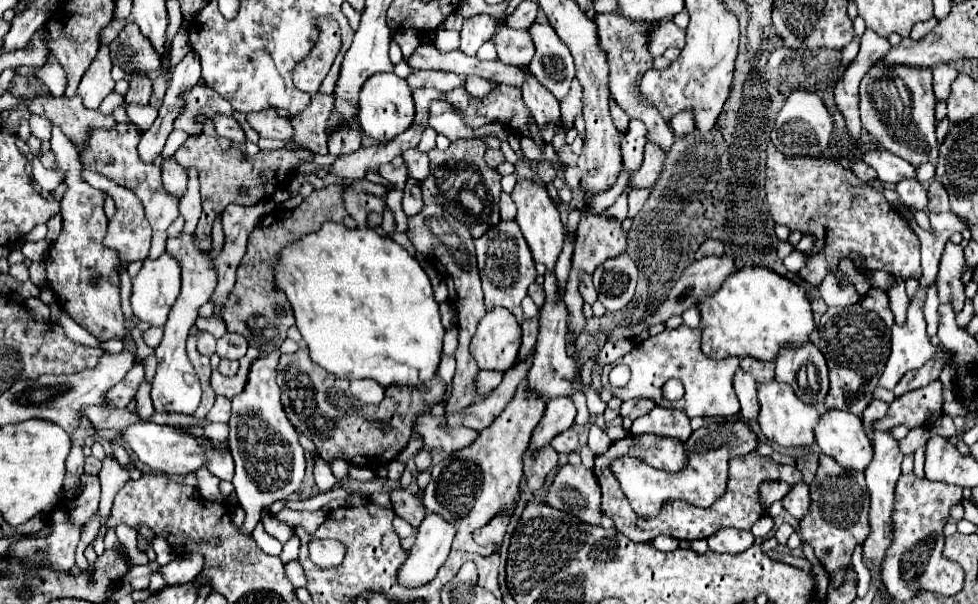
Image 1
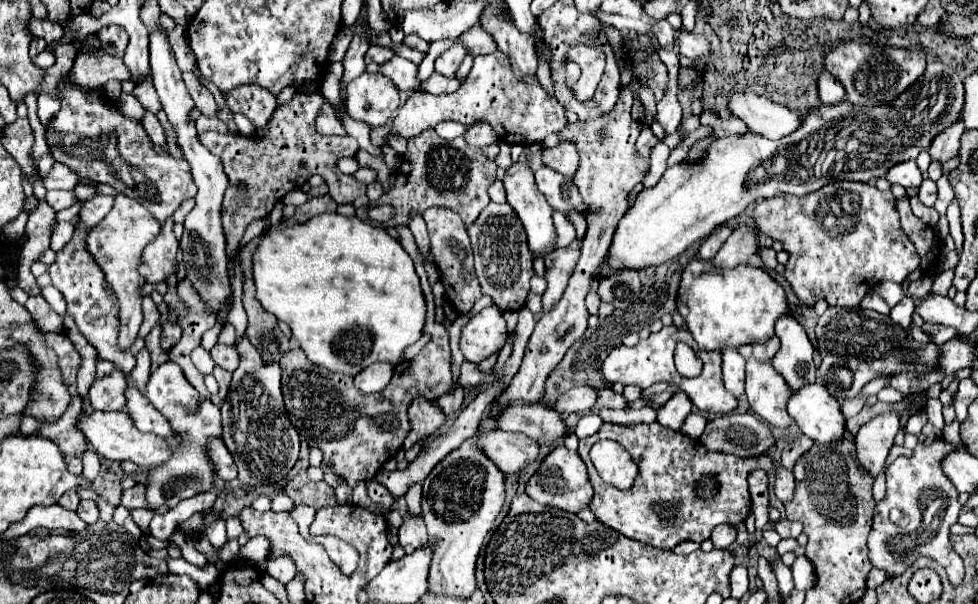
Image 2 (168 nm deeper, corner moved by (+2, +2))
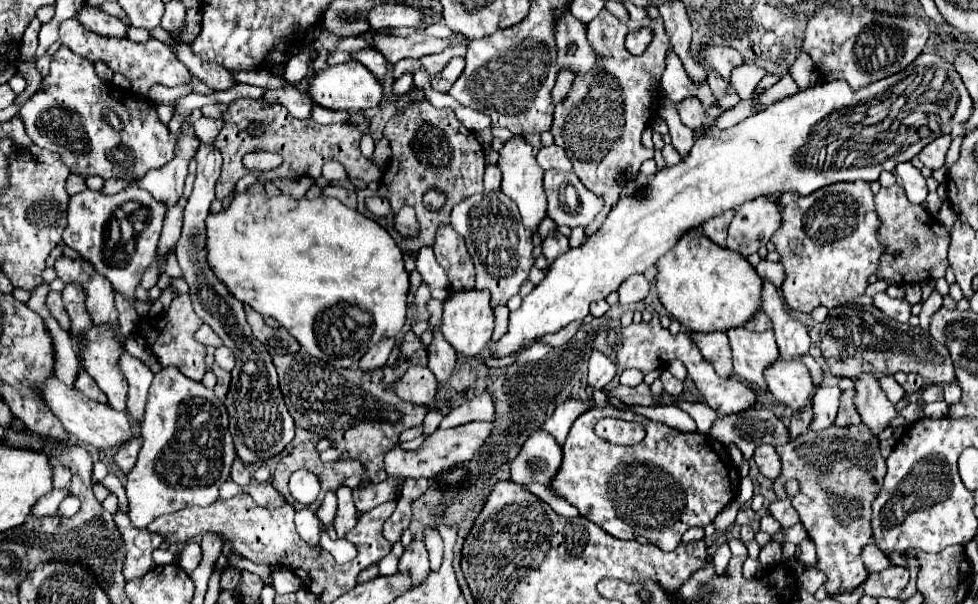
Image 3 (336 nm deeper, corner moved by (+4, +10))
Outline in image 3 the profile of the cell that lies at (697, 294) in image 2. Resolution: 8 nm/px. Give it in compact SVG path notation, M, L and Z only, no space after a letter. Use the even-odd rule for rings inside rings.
M691 229L687 237L681 237L679 243L659 259L655 281L663 307L693 333L741 327L761 309L763 279L753 265L741 253L707 241L701 229Z

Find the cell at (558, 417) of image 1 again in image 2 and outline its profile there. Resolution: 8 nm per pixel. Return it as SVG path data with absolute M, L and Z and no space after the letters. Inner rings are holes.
M573 387L569 393L563 393L557 399L555 409L557 411L567 411L567 413L587 413L595 407L599 393L595 387Z

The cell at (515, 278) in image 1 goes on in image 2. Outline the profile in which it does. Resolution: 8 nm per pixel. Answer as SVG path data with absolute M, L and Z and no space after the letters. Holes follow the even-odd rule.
M489 203L477 221L467 227L471 237L473 253L475 253L475 271L481 283L483 295L489 295L497 309L501 311L519 311L525 305L529 293L529 281L535 275L533 259L535 255L529 251L525 241L525 229L513 213L509 203Z

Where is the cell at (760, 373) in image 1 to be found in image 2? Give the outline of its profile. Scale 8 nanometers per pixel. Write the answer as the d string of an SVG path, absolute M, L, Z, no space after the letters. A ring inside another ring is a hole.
M775 335L773 339L765 341L765 343L757 343L753 345L753 359L759 359L759 361L771 361L773 355L777 353L779 349L779 337Z

